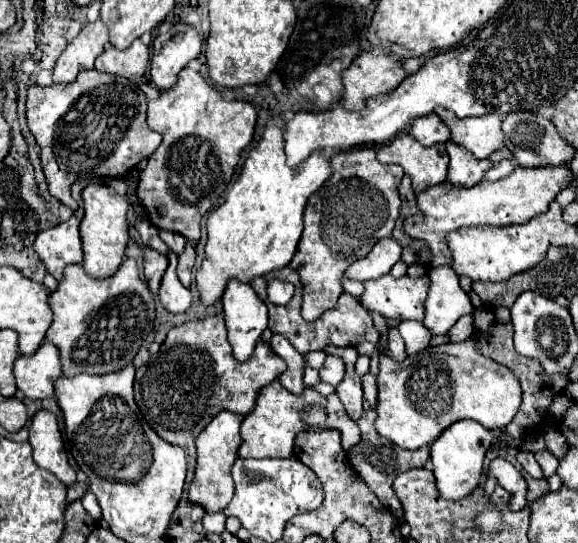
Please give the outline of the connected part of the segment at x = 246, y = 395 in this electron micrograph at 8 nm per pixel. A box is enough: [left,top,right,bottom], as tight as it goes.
[135,312,285,474]

